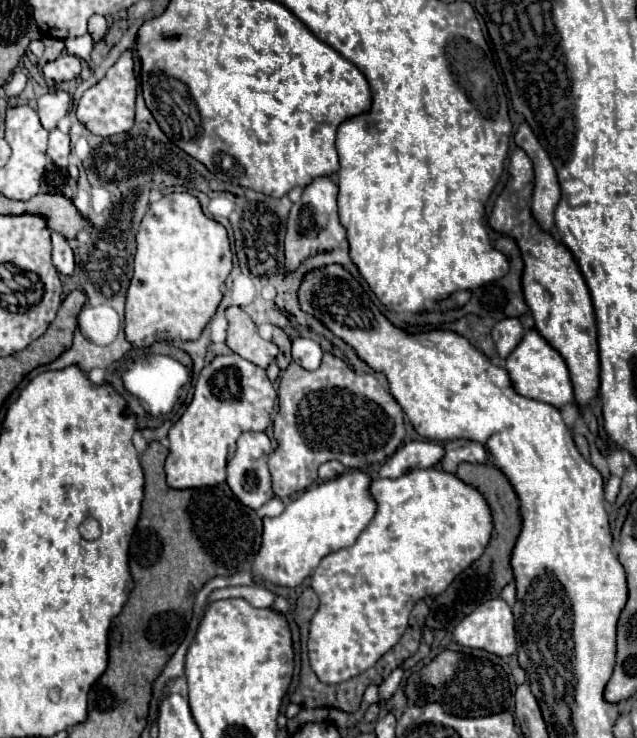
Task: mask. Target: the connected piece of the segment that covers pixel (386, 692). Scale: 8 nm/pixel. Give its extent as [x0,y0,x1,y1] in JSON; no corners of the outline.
[379,667,404,700]

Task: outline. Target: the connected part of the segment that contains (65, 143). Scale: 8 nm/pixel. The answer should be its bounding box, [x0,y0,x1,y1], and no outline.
[47,128,71,166]

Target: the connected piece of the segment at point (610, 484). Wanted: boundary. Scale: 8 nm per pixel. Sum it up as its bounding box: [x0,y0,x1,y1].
[605,476,619,502]

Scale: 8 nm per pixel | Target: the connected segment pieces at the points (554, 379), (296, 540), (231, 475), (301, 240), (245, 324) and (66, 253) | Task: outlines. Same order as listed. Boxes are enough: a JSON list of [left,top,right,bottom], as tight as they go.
[[505,328,573,408],[253,470,375,588],[227,432,273,510],[285,176,347,270],[225,306,279,368],[51,232,75,274]]

